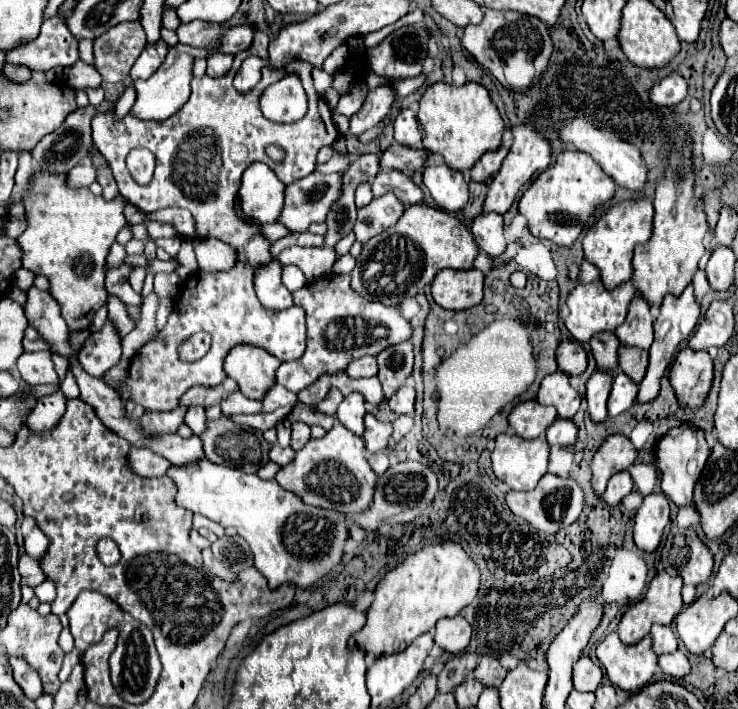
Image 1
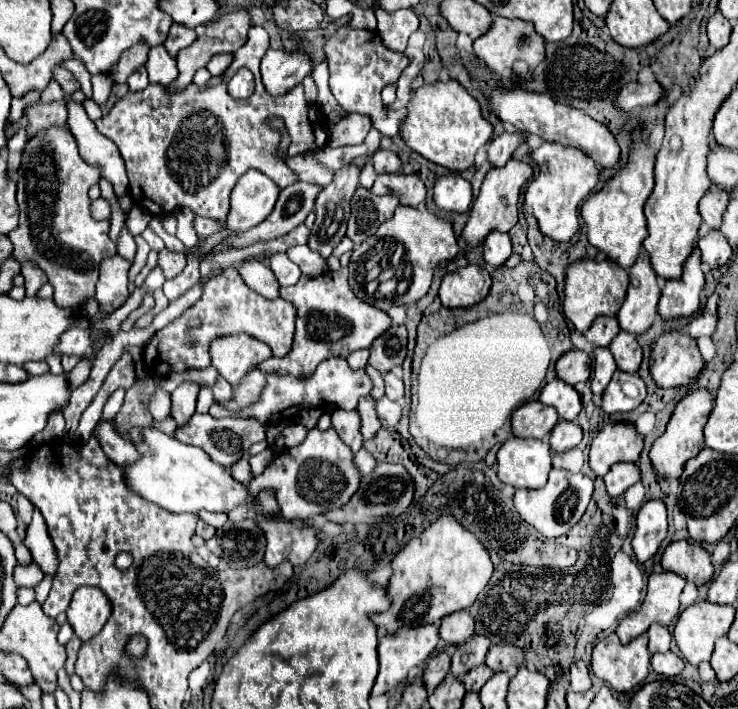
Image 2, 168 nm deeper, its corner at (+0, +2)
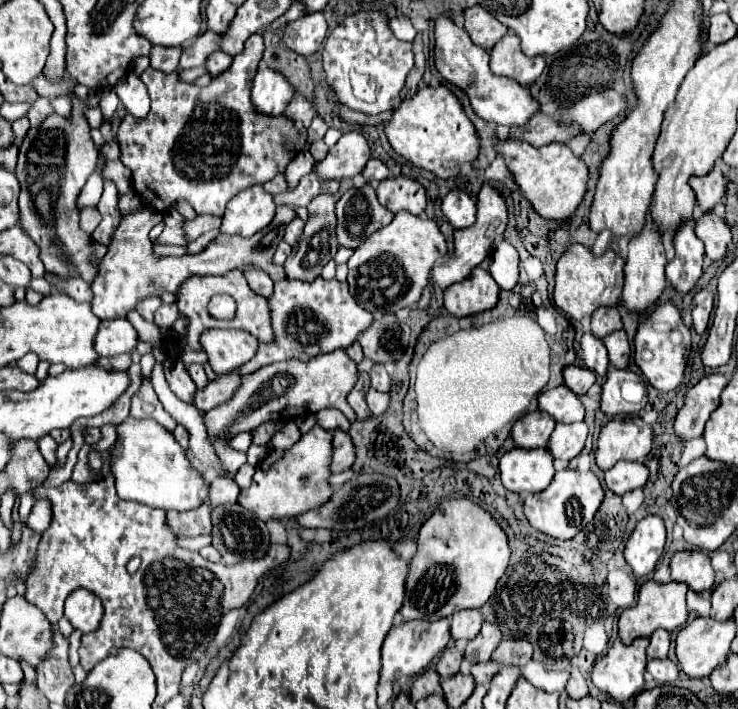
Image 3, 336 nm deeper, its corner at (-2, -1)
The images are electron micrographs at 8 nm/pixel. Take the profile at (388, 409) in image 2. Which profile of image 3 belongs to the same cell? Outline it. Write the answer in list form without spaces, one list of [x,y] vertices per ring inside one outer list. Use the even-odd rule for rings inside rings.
[[[370,388],[366,392],[366,404],[368,404],[372,414],[382,414],[388,408],[388,400],[390,400],[388,394],[382,394],[382,392],[374,390],[374,388]]]

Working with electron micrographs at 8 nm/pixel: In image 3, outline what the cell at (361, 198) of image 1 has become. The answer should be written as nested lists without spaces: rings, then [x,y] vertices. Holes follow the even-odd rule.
[[[346,132],[334,148],[328,150],[322,162],[314,162],[314,172],[320,180],[342,180],[352,178],[362,172],[370,158],[368,142],[358,132]]]

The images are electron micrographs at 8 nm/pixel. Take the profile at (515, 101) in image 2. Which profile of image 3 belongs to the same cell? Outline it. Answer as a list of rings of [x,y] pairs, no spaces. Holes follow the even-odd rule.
[[[442,14],[436,18],[434,26],[434,66],[438,74],[448,82],[458,86],[470,100],[472,110],[486,122],[496,122],[502,126],[524,126],[532,114],[540,110],[538,102],[530,96],[530,92],[518,82],[494,76],[488,66],[488,52],[476,46],[464,28],[458,28],[450,16]]]

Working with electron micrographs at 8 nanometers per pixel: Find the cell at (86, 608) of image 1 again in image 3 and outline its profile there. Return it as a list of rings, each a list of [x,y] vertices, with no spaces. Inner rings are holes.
[[[78,588],[66,598],[66,618],[72,622],[74,628],[86,632],[92,632],[100,626],[100,620],[104,616],[104,608],[100,604],[100,598],[92,592]]]

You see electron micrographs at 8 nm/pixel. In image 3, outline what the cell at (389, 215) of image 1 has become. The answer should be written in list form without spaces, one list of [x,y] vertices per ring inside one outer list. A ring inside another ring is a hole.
[[[370,184],[350,188],[336,202],[336,240],[340,246],[356,248],[372,232],[390,224],[394,214],[386,210]]]

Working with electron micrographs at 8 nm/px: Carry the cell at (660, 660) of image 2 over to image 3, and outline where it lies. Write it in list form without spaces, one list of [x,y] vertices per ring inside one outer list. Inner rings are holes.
[[[664,658],[664,660],[648,660],[648,672],[654,676],[658,684],[668,684],[678,678],[678,666]]]

